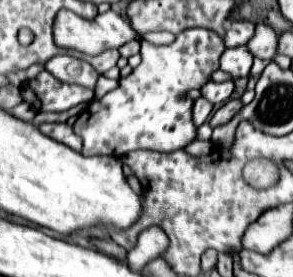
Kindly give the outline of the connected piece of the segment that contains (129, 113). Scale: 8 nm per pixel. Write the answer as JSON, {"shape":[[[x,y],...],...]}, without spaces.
{"shape":[[[189,28],[177,34],[177,38],[167,46],[155,46],[147,40],[141,40],[141,64],[133,68],[127,78],[119,80],[119,86],[107,92],[101,100],[91,102],[87,108],[85,122],[75,122],[73,132],[83,138],[83,156],[115,156],[123,158],[133,150],[159,150],[173,152],[185,148],[189,142],[197,138],[197,128],[191,120],[193,102],[183,102],[185,94],[193,88],[201,88],[213,70],[219,68],[219,54],[223,52],[223,44],[217,42],[217,34],[205,28]]]}

